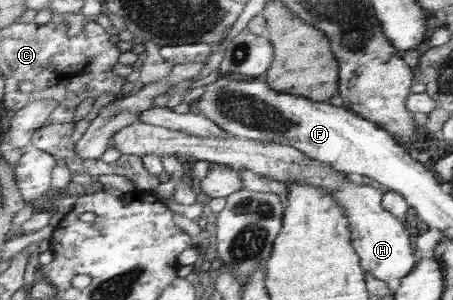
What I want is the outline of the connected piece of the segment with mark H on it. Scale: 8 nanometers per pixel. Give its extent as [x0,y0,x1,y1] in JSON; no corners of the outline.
[111,122,417,283]

